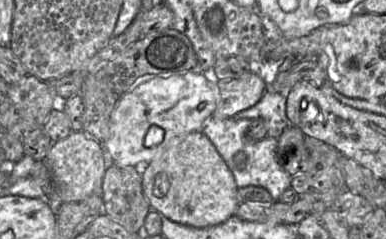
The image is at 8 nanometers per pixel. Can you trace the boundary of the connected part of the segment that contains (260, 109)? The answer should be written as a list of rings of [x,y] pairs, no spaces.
[[[265,91],[260,101],[253,107],[239,112],[232,118],[254,120],[264,119],[267,125],[267,136],[279,138],[290,126],[286,114],[286,95],[273,91]]]

